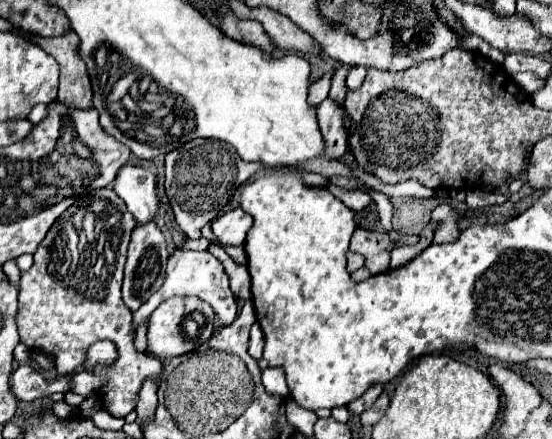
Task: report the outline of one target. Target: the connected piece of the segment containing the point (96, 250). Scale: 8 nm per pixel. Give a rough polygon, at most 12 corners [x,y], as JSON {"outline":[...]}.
{"outline":[[110,187],[56,219],[22,273],[20,343],[82,367],[126,417],[160,359],[120,295],[134,217]]}

